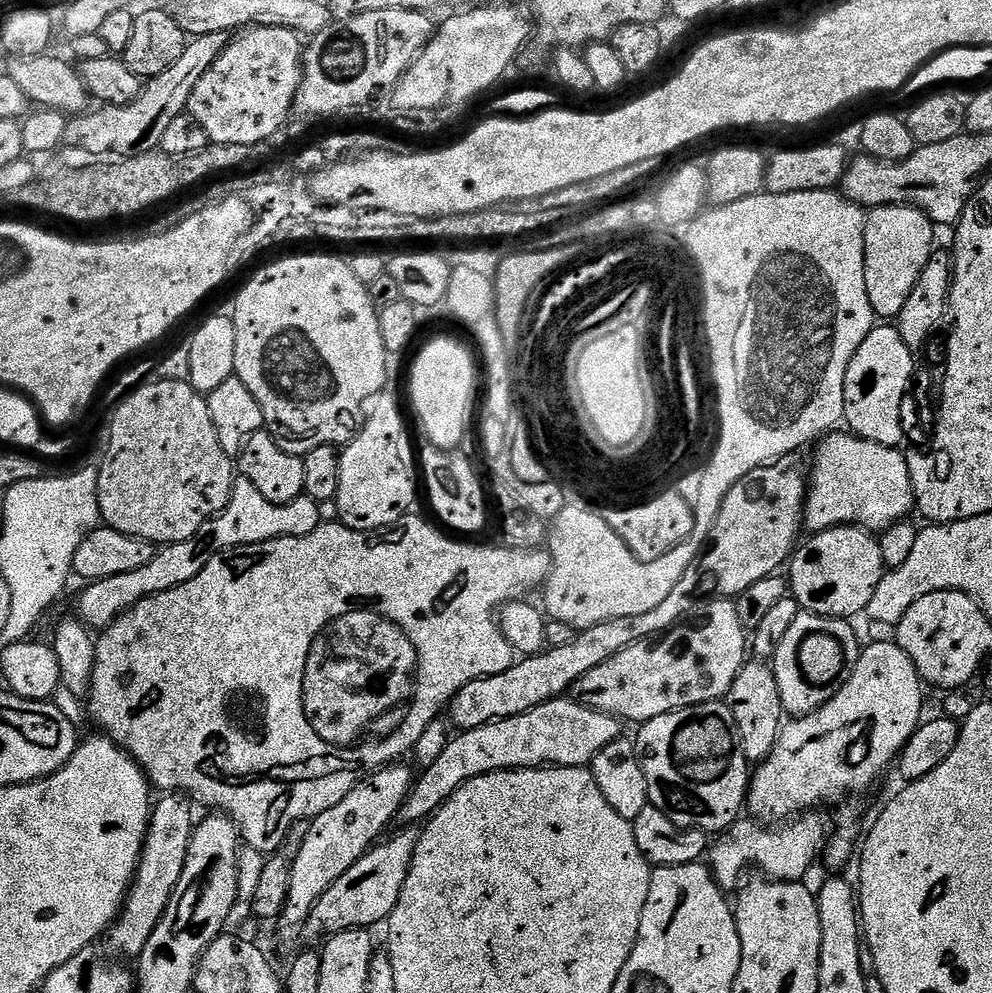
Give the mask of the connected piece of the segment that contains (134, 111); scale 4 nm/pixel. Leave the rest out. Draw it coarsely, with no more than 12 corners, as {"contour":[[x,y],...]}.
{"contour":[[227,32],[191,37],[128,104],[69,119],[62,146],[119,164],[157,151]]}

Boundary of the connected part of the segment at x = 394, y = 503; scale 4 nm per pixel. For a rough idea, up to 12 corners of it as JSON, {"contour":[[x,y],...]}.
{"contour":[[381,394],[340,452],[334,509],[376,534],[413,511],[418,456]]}

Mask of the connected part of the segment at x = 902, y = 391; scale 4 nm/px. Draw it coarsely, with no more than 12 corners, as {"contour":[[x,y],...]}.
{"contour":[[899,327],[873,328],[844,383],[844,420],[900,448],[918,363]]}

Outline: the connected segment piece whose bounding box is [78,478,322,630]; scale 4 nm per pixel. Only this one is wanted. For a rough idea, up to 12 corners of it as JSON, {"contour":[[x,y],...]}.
{"contour":[[232,485],[224,511],[142,570],[87,585],[79,617],[102,630],[198,578],[219,552],[310,534],[321,505]]}

